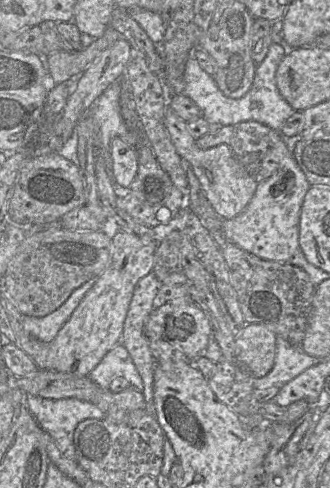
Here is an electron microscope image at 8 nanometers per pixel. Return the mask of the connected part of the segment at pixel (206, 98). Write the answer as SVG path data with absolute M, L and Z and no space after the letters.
M272 43L266 57L256 67L251 88L243 97L238 99L225 96L218 88L214 77L207 74L191 55L185 66L183 95L196 103L202 111L202 117L208 123L235 126L244 121L257 121L274 131L280 132L286 120L295 112L291 105L281 96L276 86L276 71L288 49L284 43Z

